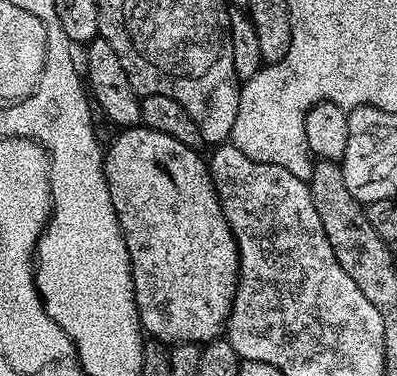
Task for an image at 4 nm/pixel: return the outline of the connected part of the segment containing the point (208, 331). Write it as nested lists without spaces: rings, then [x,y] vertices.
[[[146,127],[122,128],[110,145],[104,150],[105,178],[111,195],[111,203],[115,207],[117,222],[125,236],[125,246],[131,259],[131,271],[133,272],[133,290],[135,291],[135,303],[139,311],[141,328],[152,340],[166,343],[208,343],[216,341],[225,332],[225,320],[229,317],[233,296],[237,290],[237,272],[239,271],[239,255],[237,244],[233,238],[231,227],[223,215],[221,200],[217,197],[217,188],[213,186],[213,180],[209,174],[209,166],[206,158],[200,157],[198,150],[191,146],[185,146],[179,139],[162,131],[151,130]]]

